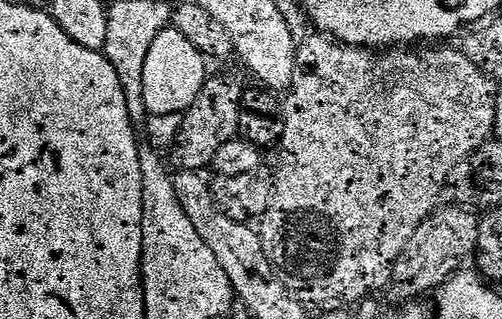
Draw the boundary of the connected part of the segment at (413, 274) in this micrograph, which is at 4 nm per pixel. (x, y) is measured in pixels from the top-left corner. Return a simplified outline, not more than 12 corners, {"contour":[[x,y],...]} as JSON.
{"contour":[[441,206],[393,263],[398,301],[432,293],[474,255],[479,220]]}

